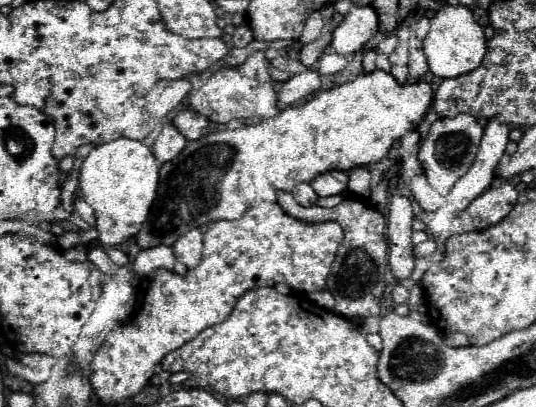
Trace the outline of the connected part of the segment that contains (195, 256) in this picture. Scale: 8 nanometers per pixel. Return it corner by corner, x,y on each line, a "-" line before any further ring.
194,228
188,234
184,234
174,246
172,246
176,258
188,266
188,268
196,268
200,264
202,258
202,230

